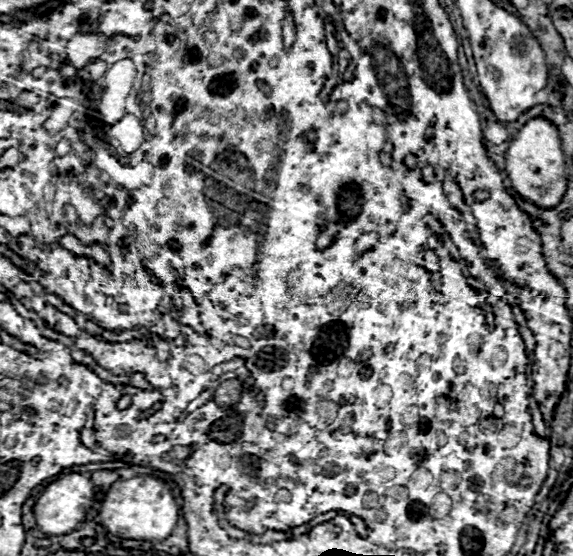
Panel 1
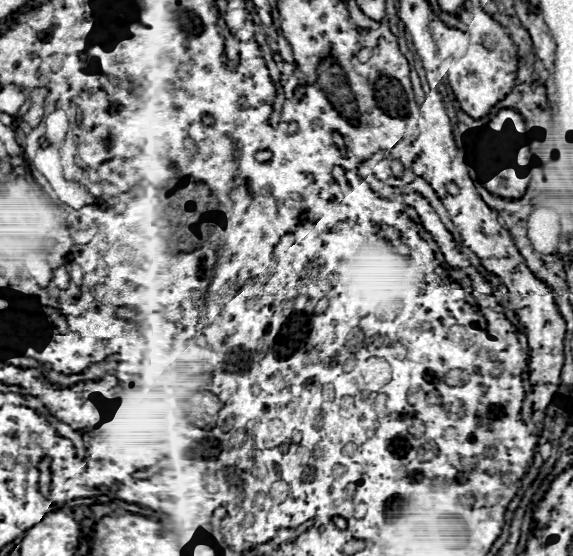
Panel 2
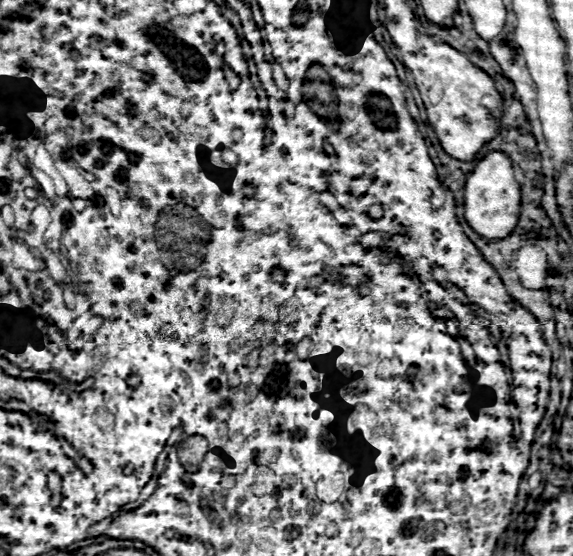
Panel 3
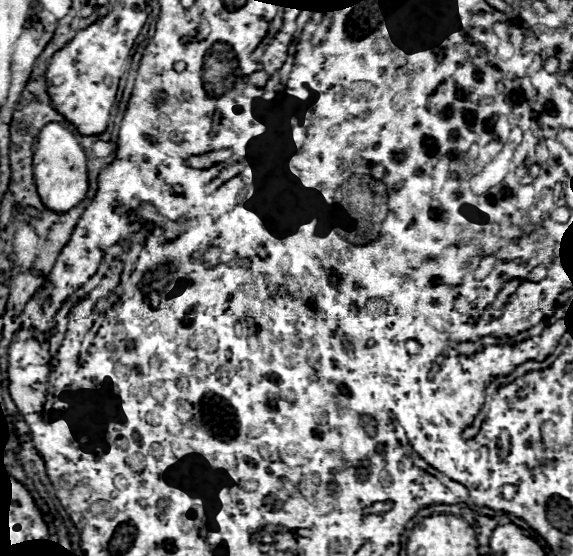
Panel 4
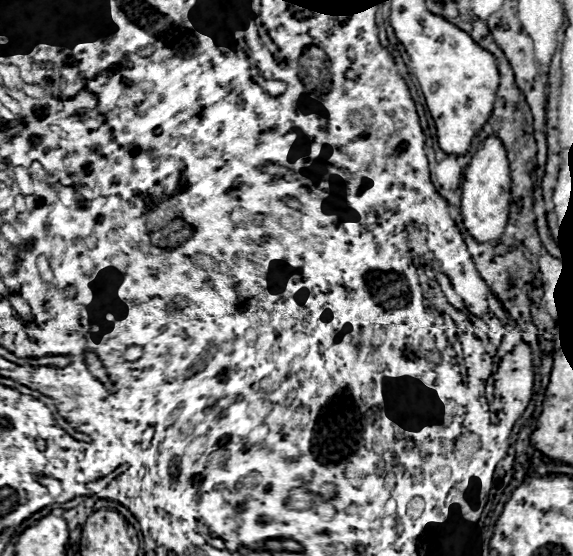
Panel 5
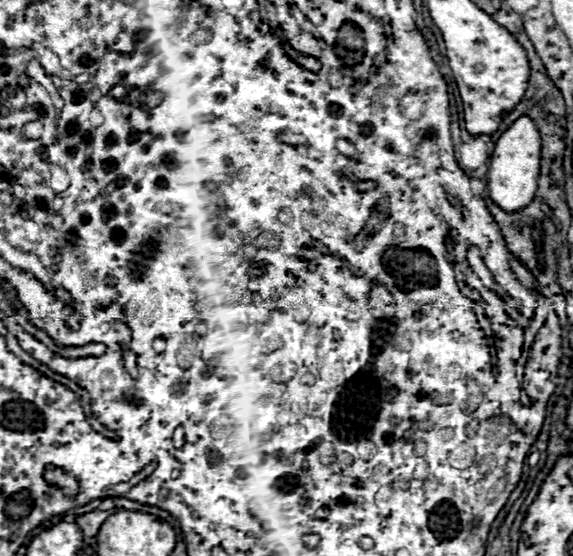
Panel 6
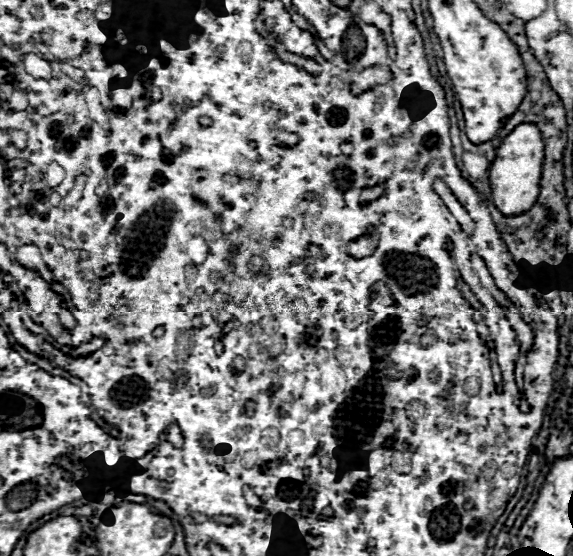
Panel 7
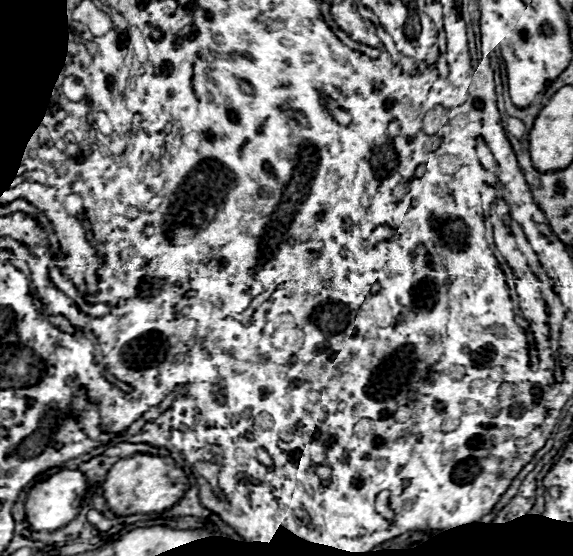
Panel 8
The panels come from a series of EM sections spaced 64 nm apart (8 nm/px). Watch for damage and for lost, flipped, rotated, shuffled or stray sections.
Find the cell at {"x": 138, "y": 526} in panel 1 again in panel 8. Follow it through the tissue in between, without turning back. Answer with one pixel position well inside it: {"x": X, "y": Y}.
{"x": 142, "y": 484}

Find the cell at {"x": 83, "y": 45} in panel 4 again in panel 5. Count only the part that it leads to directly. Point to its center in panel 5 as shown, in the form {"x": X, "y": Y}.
{"x": 458, "y": 84}

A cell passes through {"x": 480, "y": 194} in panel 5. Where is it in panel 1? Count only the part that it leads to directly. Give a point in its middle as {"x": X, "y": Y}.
{"x": 535, "y": 162}

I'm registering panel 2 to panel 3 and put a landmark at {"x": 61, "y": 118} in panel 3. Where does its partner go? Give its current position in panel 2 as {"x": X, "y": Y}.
{"x": 63, "y": 110}

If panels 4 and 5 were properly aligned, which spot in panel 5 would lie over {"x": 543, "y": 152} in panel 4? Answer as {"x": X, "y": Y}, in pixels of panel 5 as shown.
{"x": 3, "y": 167}

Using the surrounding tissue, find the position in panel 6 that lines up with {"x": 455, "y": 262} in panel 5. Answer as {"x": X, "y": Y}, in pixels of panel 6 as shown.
{"x": 482, "y": 235}

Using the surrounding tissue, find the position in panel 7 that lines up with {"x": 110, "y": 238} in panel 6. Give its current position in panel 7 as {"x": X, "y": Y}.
{"x": 109, "y": 232}

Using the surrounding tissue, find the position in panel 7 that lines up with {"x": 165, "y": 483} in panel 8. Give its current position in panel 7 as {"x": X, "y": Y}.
{"x": 153, "y": 531}

